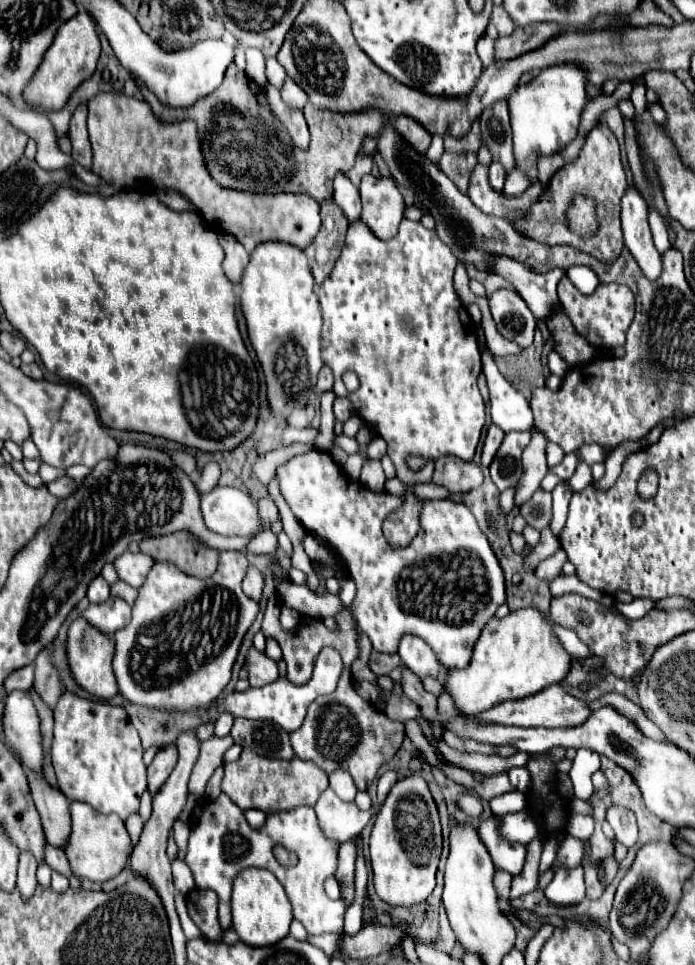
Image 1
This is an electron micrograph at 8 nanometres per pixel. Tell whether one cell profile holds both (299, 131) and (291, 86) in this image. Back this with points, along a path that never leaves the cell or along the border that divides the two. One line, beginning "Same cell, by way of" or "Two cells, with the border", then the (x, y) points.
Two cells, with the border (281, 91), (282, 100), (291, 109), (302, 111)

